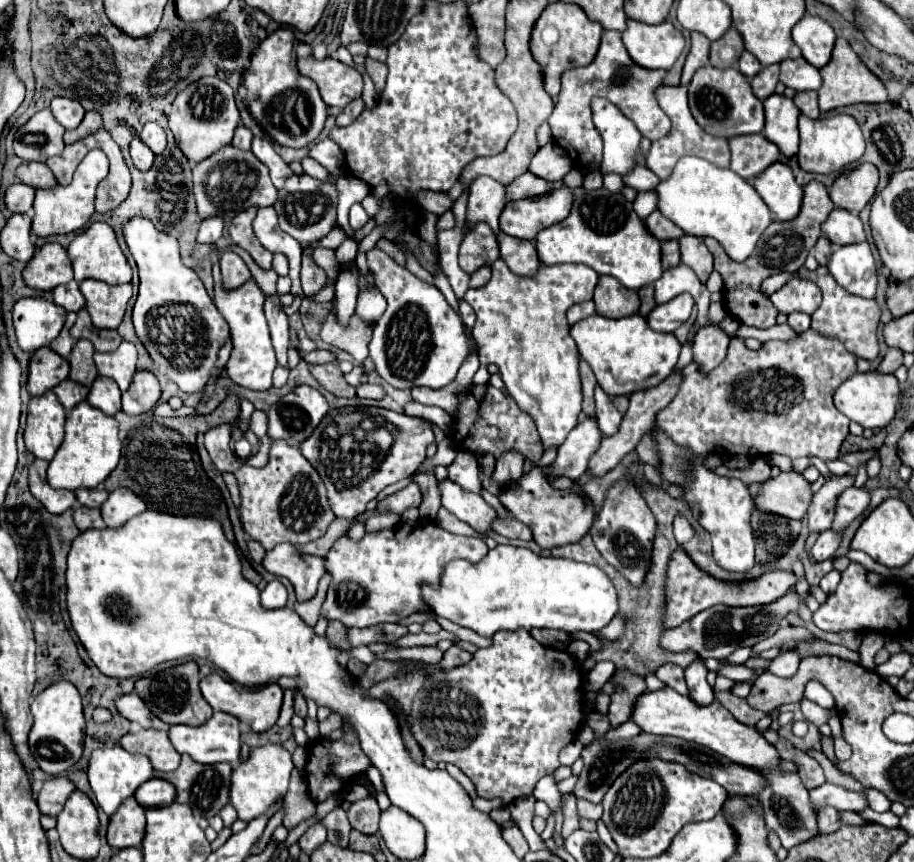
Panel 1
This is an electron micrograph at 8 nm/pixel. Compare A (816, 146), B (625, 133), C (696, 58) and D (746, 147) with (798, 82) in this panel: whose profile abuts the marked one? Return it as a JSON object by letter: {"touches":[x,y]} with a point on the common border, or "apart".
{"A":"apart","B":"apart","C":"apart","D":"apart"}

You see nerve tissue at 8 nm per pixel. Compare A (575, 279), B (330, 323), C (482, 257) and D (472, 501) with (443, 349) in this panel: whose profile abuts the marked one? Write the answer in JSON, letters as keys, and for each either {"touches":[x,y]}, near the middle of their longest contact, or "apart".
{"A":{"touches":[471,339]},"B":{"touches":[370,340]},"C":"apart","D":"apart"}

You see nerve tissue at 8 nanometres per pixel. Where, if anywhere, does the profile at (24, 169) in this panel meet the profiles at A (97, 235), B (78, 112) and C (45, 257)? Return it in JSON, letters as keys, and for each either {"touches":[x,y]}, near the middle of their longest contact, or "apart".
{"A":"apart","B":"apart","C":"apart"}

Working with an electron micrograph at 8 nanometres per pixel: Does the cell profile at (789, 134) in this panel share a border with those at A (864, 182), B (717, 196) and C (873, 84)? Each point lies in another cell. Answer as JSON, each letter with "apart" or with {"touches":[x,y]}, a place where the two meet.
{"A":"apart","B":"apart","C":"apart"}

